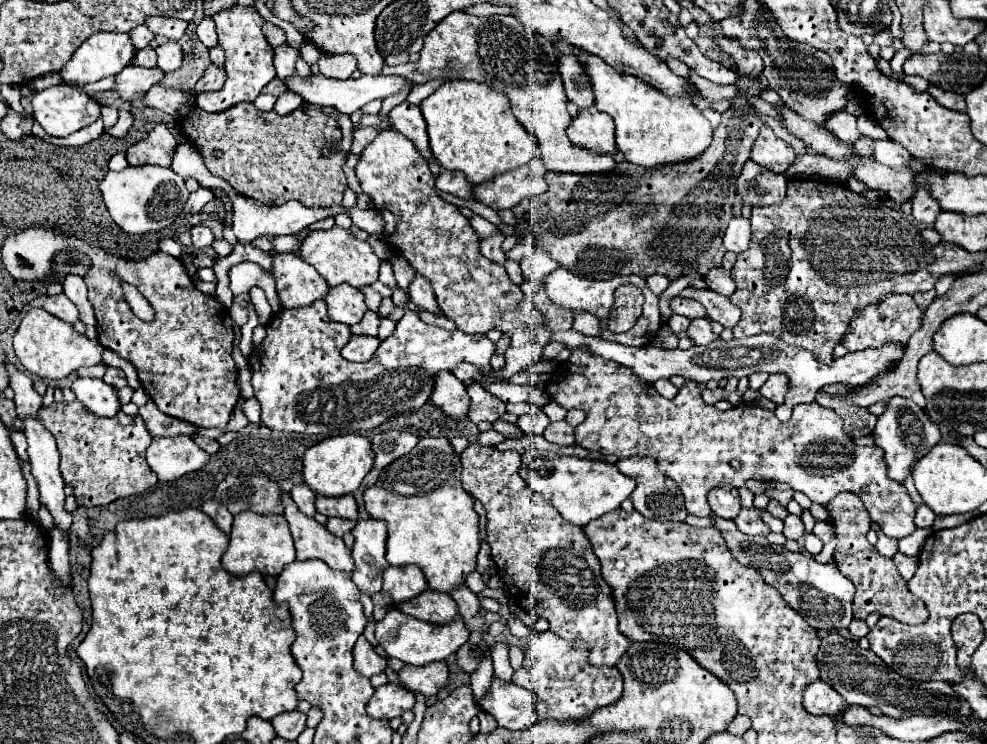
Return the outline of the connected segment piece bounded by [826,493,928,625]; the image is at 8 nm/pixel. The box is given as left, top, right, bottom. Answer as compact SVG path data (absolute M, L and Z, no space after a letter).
M838 493L826 505L826 511L830 515L830 523L832 523L834 533L838 537L838 543L836 543L836 549L834 549L836 567L856 587L854 601L852 601L854 617L856 619L866 619L872 611L878 611L880 615L892 617L892 619L908 623L908 625L918 625L920 621L926 621L928 619L928 609L926 609L924 601L920 601L918 597L914 597L908 591L906 581L898 573L894 561L888 559L888 557L882 557L876 551L876 547L868 543L866 533L870 531L872 521L870 521L868 511L864 509L860 497L852 495L852 493Z

